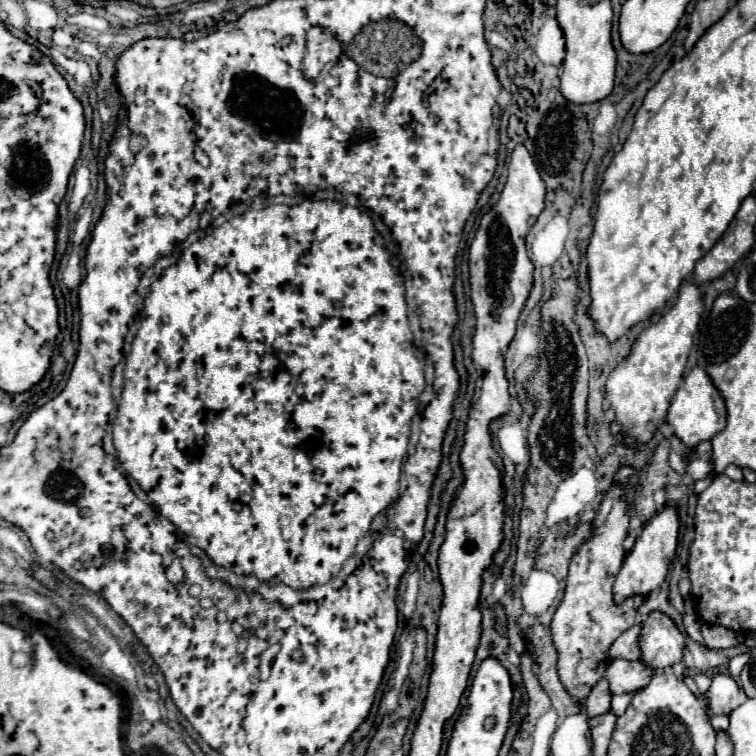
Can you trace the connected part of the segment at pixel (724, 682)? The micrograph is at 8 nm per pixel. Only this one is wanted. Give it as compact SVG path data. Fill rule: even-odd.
M717 673L711 681L709 691L705 693L709 705L705 713L709 717L713 715L729 715L739 703L747 701L747 695L743 687L739 687L739 681L733 679L729 673Z

